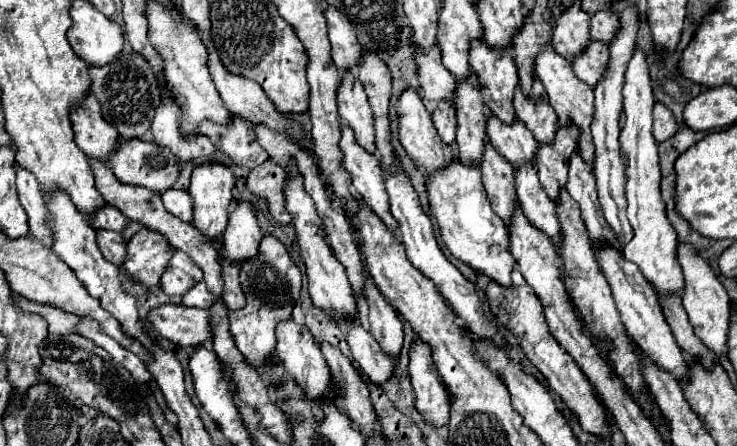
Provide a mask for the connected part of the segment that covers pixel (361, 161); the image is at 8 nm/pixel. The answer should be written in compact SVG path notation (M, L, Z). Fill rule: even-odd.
M341 125L339 149L343 153L341 165L351 175L351 187L363 197L363 201L385 221L389 229L397 229L397 221L391 219L387 209L387 193L383 193L383 179L379 177L379 157L367 153L355 139L351 127Z

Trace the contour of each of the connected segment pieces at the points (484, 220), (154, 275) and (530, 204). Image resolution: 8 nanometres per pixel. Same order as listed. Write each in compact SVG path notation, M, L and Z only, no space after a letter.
M459 157L451 159L445 167L429 173L427 197L431 213L441 229L441 239L453 257L479 269L487 277L509 285L511 271L515 267L513 257L507 251L507 227L503 219L491 209L487 193L481 183L479 167L463 163Z
M141 229L129 241L125 241L125 261L119 265L119 273L135 279L147 287L159 283L163 269L169 261L169 243L165 237L151 229Z
M529 161L515 167L515 189L527 219L535 227L543 229L543 233L547 233L555 243L555 237L559 237L559 225L555 225L555 205L539 185L535 167Z

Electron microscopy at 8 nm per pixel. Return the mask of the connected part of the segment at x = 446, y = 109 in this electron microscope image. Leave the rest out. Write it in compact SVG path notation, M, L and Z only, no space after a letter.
M437 101L437 109L433 111L433 125L443 143L455 141L455 107L447 101Z

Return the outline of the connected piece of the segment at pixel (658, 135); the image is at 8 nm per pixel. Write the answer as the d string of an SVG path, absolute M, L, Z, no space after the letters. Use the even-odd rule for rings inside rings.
M655 103L655 109L653 109L653 135L655 135L655 139L661 143L661 141L669 139L675 131L677 131L677 123L675 123L671 111L663 103Z

